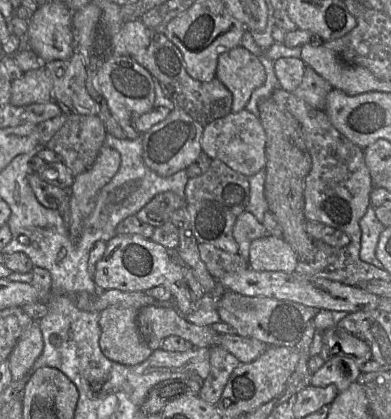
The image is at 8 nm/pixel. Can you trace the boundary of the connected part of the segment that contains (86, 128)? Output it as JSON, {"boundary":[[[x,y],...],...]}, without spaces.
{"boundary":[[[70,113],[46,147],[62,156],[62,162],[75,178],[93,166],[106,135],[106,128],[98,115]]]}

